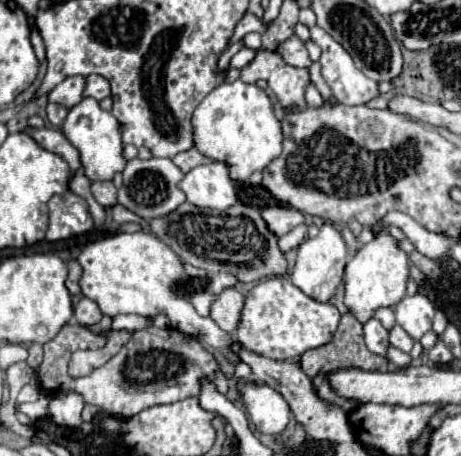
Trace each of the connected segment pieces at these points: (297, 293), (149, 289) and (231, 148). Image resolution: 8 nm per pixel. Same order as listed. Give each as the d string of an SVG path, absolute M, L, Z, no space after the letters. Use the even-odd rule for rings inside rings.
M273 277L255 285L247 297L241 311L239 327L235 329L237 343L241 347L277 361L299 357L309 349L327 345L339 325L341 313L331 303L319 303L295 287L289 279Z
M145 231L109 235L89 243L81 251L77 261L83 265L83 295L93 299L105 315L115 317L121 313L137 313L143 317L155 317L159 313L167 313L171 325L177 331L203 339L233 365L241 361L239 355L233 351L233 335L219 329L213 319L197 315L193 305L175 293L175 287L185 281L183 261L179 259L179 255L175 255L175 251L171 251L171 247L167 247L155 235Z
M225 81L213 89L193 113L193 139L195 149L203 155L229 165L229 175L239 181L247 181L251 173L263 171L275 157L281 155L281 121L273 111L273 103L267 93L253 85L237 81Z

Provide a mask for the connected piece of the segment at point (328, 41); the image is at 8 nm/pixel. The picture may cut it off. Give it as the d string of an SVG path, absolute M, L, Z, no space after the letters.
M313 27L311 41L321 47L321 75L341 103L365 105L379 97L379 85L355 67L351 55L331 35L321 27Z

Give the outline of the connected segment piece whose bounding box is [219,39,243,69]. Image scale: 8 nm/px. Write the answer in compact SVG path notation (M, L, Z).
M239 39L239 41L235 41L223 55L221 55L221 59L219 59L219 69L225 69L227 65L229 65L229 61L231 61L231 57L239 51L239 49L243 49L243 39Z

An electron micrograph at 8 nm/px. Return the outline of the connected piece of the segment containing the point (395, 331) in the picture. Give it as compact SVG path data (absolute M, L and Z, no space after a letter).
M395 325L395 327L391 329L389 341L391 341L393 347L397 347L397 349L401 349L401 351L405 351L405 353L409 353L411 347L413 347L413 343L415 343L415 341L407 335L407 331L403 331L399 325Z

